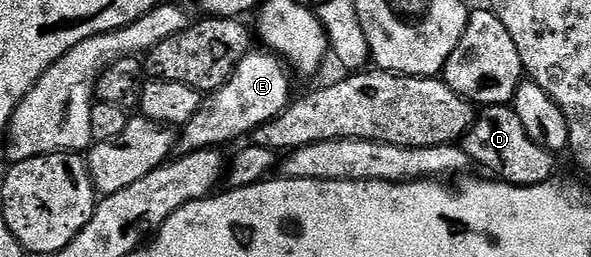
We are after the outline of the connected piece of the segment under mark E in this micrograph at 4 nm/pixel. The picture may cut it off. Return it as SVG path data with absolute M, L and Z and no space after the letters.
M249 51L238 63L230 79L226 79L222 87L218 87L201 100L198 115L194 115L194 119L190 119L190 123L186 123L179 130L178 149L181 154L203 149L220 149L230 144L231 141L238 140L239 137L247 138L258 127L262 127L262 123L270 123L270 119L274 119L293 100L292 81L288 78L289 66L277 54L271 51L263 52Z

